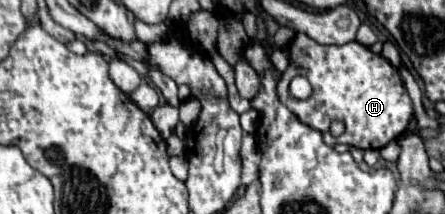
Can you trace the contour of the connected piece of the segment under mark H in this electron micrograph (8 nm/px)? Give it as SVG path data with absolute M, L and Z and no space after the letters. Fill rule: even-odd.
M295 34L295 42L291 42L289 52L293 64L283 72L277 86L279 100L301 122L321 130L329 146L349 144L361 150L381 150L405 132L413 116L413 104L397 68L393 68L383 56L373 54L359 42L349 42L343 46L321 46L305 34ZM299 72L305 74L313 86L313 94L307 100L297 100L289 94L289 82ZM337 120L345 124L345 132L341 136L331 136L329 124Z

